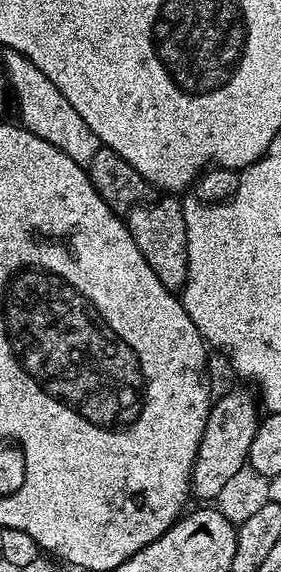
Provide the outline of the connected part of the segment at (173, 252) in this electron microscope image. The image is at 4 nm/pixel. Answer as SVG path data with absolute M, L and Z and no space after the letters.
M175 196L156 197L152 201L144 202L141 206L134 206L125 215L125 221L137 248L141 248L141 256L145 256L157 280L161 280L161 284L165 284L165 288L169 291L182 291L189 272L189 252L182 201Z

